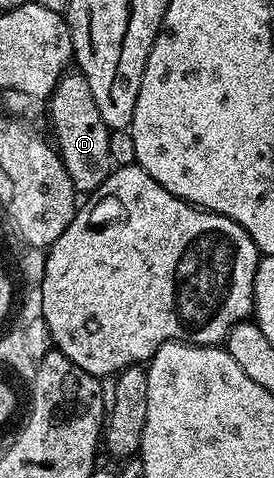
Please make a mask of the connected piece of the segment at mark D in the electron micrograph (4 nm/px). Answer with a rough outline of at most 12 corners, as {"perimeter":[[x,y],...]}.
{"perimeter":[[64,73],[46,105],[53,144],[90,195],[112,171],[113,133],[85,75]]}

